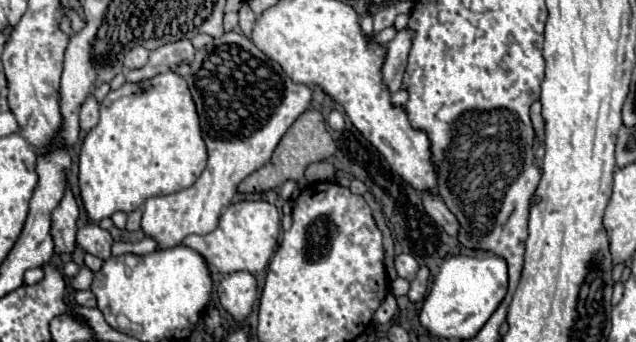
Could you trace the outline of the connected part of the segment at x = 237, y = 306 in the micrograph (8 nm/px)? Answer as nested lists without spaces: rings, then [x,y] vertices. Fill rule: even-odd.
[[[236,271],[218,285],[220,305],[234,317],[234,321],[244,321],[252,313],[256,293],[256,279],[248,271]]]

